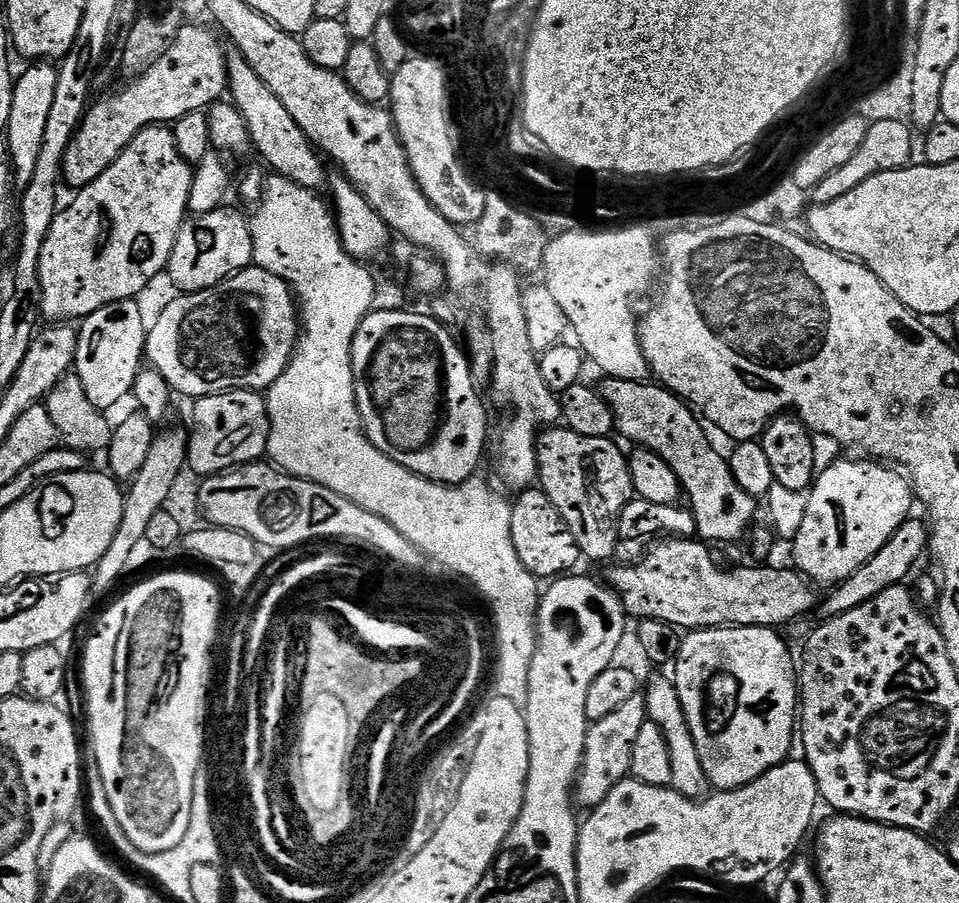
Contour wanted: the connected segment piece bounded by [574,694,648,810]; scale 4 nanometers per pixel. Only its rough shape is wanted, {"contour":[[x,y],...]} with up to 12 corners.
{"contour":[[643,695],[589,727],[574,800],[598,807],[631,773]]}

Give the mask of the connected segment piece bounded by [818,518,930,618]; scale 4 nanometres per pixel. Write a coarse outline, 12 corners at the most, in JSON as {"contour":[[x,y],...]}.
{"contour":[[909,518],[818,608],[831,618],[907,581],[929,525]]}

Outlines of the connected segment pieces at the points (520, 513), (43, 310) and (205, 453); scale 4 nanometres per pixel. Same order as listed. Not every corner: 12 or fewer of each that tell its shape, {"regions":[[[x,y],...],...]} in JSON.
{"regions":[[[536,486],[511,501],[518,562],[544,582],[571,573],[580,547]],[[144,128],[61,207],[40,315],[80,322],[168,267],[193,165]],[[261,393],[201,396],[187,467],[216,476],[267,453]]]}

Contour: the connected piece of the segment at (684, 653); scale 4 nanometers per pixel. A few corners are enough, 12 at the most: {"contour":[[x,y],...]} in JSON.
{"contour":[[698,628],[674,683],[713,789],[789,759],[776,628]]}

